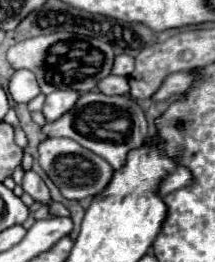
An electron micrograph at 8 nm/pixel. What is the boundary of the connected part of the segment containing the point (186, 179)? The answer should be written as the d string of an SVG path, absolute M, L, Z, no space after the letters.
M175 168L173 172L169 172L161 182L159 182L159 188L157 188L157 194L159 196L167 196L169 192L173 190L179 190L183 186L191 184L191 172L187 168Z

